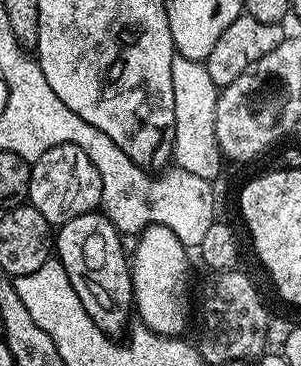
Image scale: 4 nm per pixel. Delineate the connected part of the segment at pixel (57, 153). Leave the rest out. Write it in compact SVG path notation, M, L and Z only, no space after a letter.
M54 145L30 167L29 204L51 225L57 227L76 219L76 215L93 213L102 203L102 180L88 155L75 145Z

